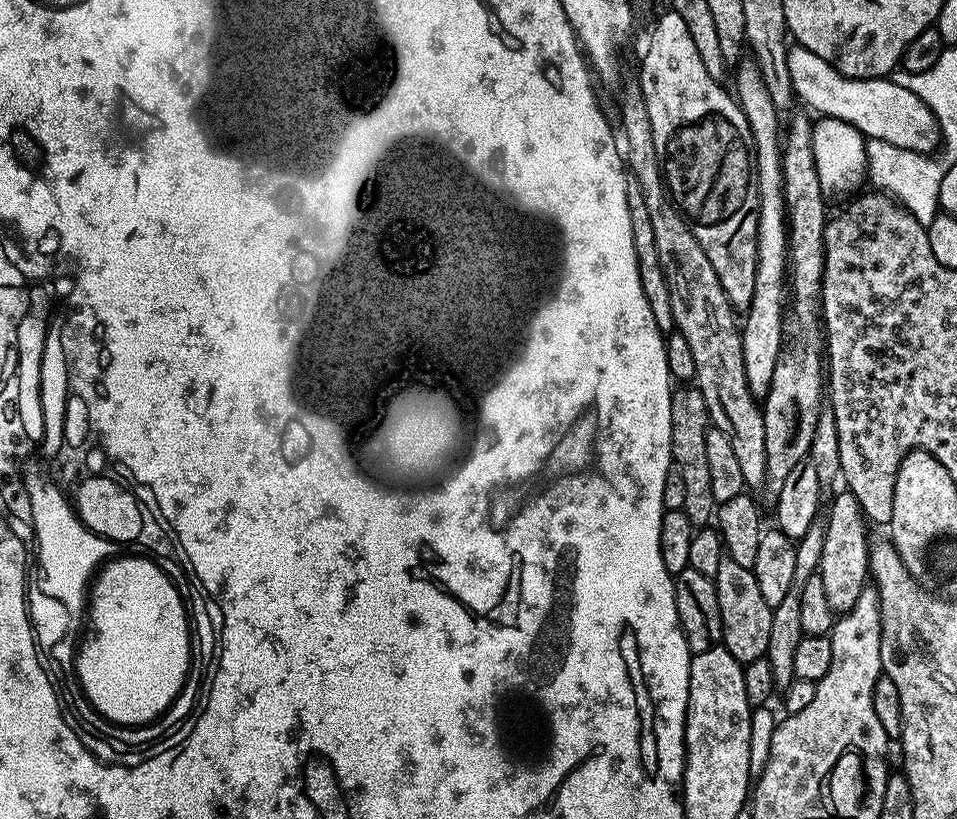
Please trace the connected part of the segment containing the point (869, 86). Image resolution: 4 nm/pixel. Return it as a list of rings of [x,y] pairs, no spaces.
[[[793,43],[788,50],[788,65],[790,66],[790,82],[797,97],[804,96],[808,104],[816,112],[828,112],[827,119],[841,124],[852,124],[859,128],[860,133],[866,138],[875,138],[882,142],[890,142],[902,150],[914,150],[932,154],[941,147],[940,124],[934,119],[930,106],[922,102],[910,90],[900,88],[895,79],[877,78],[875,80],[857,80],[849,76],[843,76],[836,71],[835,66],[826,62],[826,58],[818,58],[814,50],[806,50],[801,44]]]

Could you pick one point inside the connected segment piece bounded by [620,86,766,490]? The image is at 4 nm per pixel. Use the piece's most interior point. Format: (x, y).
(703, 314)

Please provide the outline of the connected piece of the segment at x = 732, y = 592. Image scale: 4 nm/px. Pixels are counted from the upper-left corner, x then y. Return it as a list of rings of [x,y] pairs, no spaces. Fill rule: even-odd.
[[[724,559],[718,566],[716,575],[718,590],[718,610],[722,610],[722,647],[730,650],[739,664],[749,664],[767,657],[770,646],[770,622],[772,608],[762,598],[762,590],[758,590],[758,582],[750,568],[738,566],[738,562]]]

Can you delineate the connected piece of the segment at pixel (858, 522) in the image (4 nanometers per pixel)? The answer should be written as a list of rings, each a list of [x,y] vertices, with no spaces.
[[[840,490],[840,493],[833,498],[828,516],[826,515],[826,523],[826,542],[822,544],[818,575],[822,578],[822,587],[826,589],[826,599],[829,600],[833,613],[843,614],[850,611],[854,602],[858,602],[858,594],[862,594],[862,590],[870,580],[869,525],[864,519],[864,511],[858,506],[858,498],[854,498],[854,494],[847,490]]]

